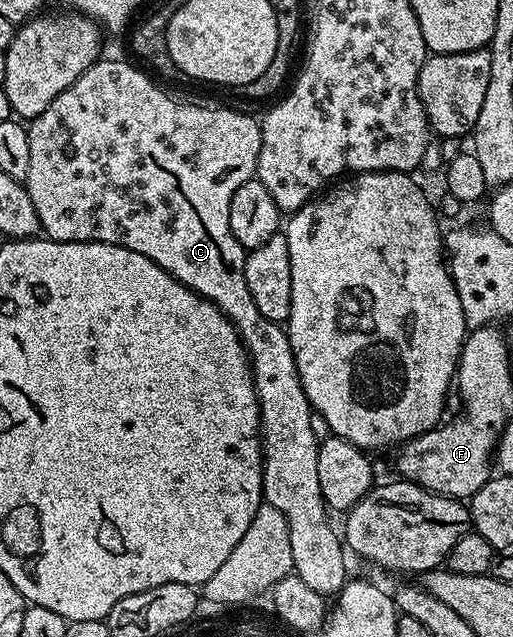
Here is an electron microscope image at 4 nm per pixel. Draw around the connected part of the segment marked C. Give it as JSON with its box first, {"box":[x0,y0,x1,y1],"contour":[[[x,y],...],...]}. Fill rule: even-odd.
{"box":[23,59,347,599],"contour":[[[98,59],[90,69],[83,71],[67,91],[55,95],[47,107],[38,117],[28,122],[29,142],[31,143],[31,164],[27,171],[27,179],[23,183],[25,190],[31,195],[31,203],[35,203],[35,215],[39,215],[44,236],[50,241],[94,241],[95,243],[107,243],[118,245],[127,251],[135,251],[139,255],[147,255],[147,259],[154,261],[159,267],[163,267],[179,283],[183,283],[191,291],[195,291],[200,297],[206,297],[213,301],[227,315],[227,319],[237,329],[241,342],[245,345],[245,352],[249,354],[249,364],[253,370],[253,382],[257,392],[257,402],[261,412],[261,466],[263,467],[263,501],[264,504],[275,507],[281,511],[287,519],[287,528],[291,537],[291,550],[294,556],[293,573],[311,591],[326,599],[332,598],[341,592],[344,587],[347,574],[345,574],[345,553],[346,546],[342,538],[333,530],[329,522],[330,510],[323,499],[323,491],[319,491],[319,441],[311,431],[311,415],[313,409],[309,405],[307,395],[303,391],[303,383],[299,379],[299,371],[295,367],[295,355],[291,351],[289,334],[278,322],[263,319],[259,315],[259,307],[255,307],[255,299],[251,299],[251,291],[247,291],[247,275],[245,274],[246,250],[231,235],[229,216],[231,215],[231,195],[243,187],[243,183],[254,180],[257,171],[257,160],[259,159],[259,147],[261,146],[261,123],[255,116],[249,113],[240,113],[237,109],[208,109],[205,105],[188,105],[185,101],[176,101],[168,97],[147,74],[125,61],[105,61]]]}

